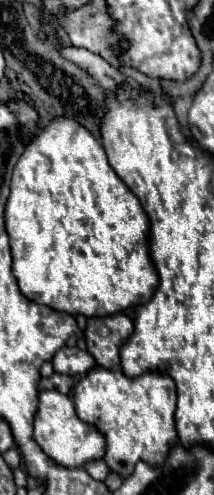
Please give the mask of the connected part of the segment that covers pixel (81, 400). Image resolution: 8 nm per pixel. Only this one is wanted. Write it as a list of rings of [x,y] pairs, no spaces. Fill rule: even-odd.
[[[92,369],[74,387],[74,405],[82,421],[98,427],[106,435],[106,457],[110,471],[128,477],[138,461],[162,465],[170,445],[176,443],[174,411],[176,411],[176,385],[170,375],[148,371],[138,377],[126,377],[122,371]],[[152,403],[152,407],[150,407]]]

